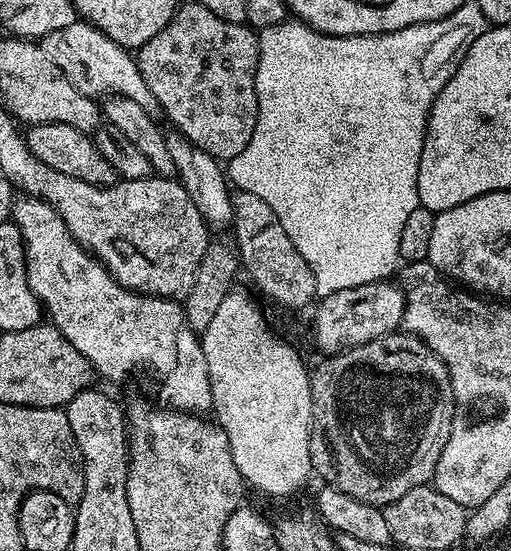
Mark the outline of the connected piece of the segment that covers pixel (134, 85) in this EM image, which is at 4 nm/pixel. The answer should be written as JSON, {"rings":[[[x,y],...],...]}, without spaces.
{"rings":[[[77,22],[66,30],[54,30],[54,34],[43,36],[39,45],[46,58],[50,58],[54,66],[62,69],[65,76],[75,77],[76,60],[89,60],[92,63],[92,73],[89,74],[88,80],[98,91],[130,98],[141,104],[147,112],[157,111],[158,105],[154,94],[144,85],[140,67],[136,65],[133,53],[127,48],[118,46],[118,42],[114,42],[106,33],[99,32],[93,24]]]}

